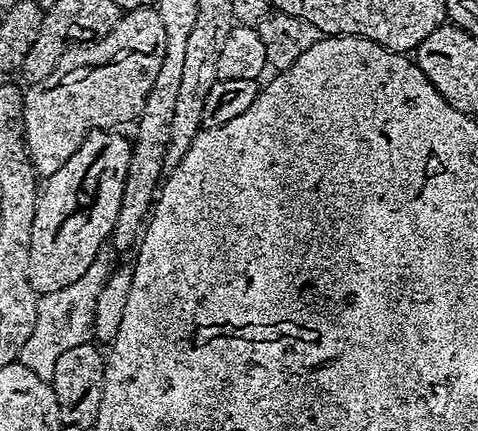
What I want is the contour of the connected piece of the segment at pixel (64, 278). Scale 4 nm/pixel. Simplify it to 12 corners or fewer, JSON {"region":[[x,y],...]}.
{"region":[[91,131],[36,197],[30,285],[74,285],[109,242],[132,143]]}

